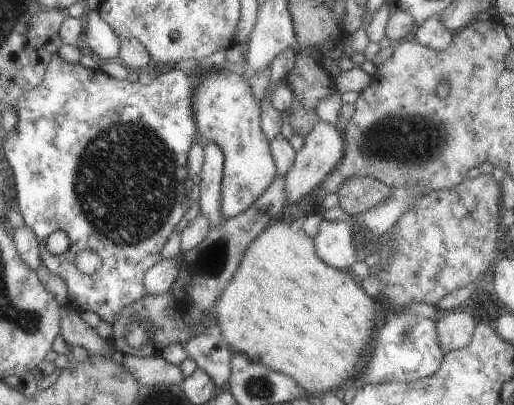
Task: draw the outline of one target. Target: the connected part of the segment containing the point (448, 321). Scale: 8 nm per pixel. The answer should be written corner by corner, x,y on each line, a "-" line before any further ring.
458,309
440,313
434,323
436,323
436,341
444,351
444,355
468,345
472,339
472,331
476,327
470,311
460,313

